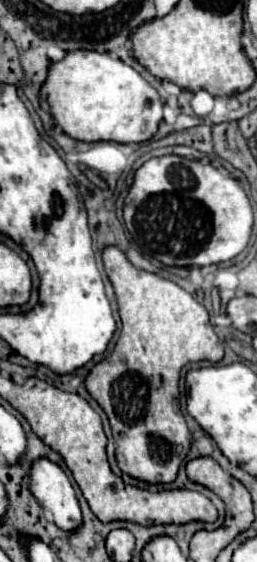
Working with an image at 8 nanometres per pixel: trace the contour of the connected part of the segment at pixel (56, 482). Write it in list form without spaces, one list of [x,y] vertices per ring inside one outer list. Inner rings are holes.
[[[37,459],[31,467],[31,493],[53,515],[53,521],[63,531],[81,527],[81,507],[75,489],[63,469],[47,459]]]

